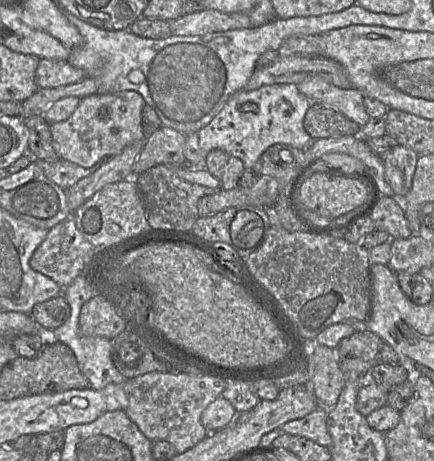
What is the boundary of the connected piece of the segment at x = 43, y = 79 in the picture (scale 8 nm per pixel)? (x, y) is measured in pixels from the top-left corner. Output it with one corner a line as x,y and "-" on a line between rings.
40,59
35,82
38,88
54,88
77,83
86,73
65,60

